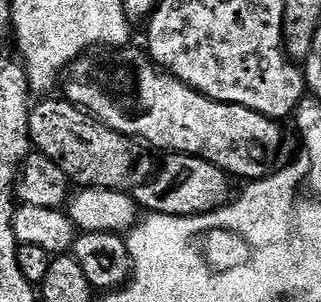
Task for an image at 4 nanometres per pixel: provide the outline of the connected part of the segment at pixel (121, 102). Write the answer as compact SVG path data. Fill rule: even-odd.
M132 49L89 52L77 58L63 79L63 97L114 132L133 140L141 138L156 150L201 158L233 179L259 180L277 169L276 157L284 142L279 121L245 106L215 102L165 74L143 49Z

